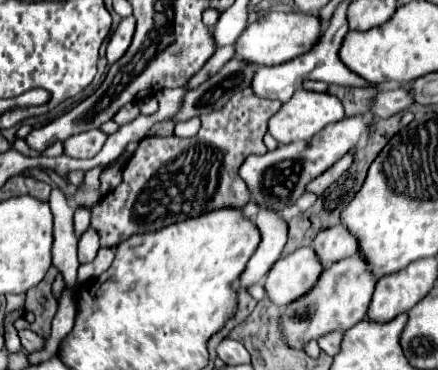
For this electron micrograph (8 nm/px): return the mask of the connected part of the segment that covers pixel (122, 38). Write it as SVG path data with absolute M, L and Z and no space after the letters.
M134 16L122 18L120 24L118 24L118 28L112 32L110 42L108 42L108 48L106 48L108 64L114 64L116 60L120 60L124 56L124 52L130 46L132 34L134 34Z

